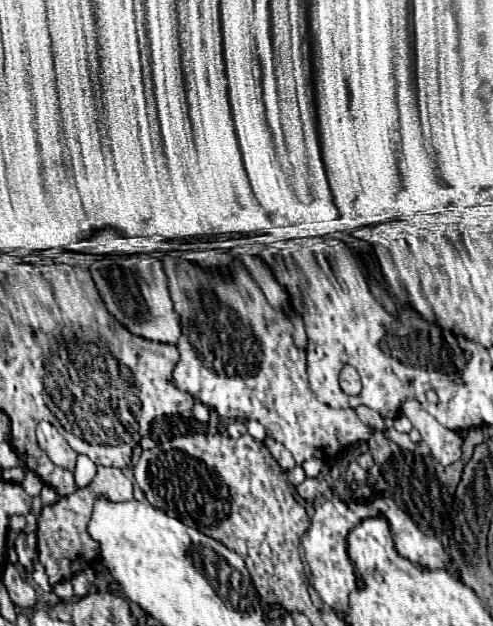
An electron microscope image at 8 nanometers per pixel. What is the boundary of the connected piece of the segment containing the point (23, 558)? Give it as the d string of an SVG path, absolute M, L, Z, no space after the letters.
M20 534L20 536L16 538L16 552L18 552L18 562L20 562L28 572L32 572L32 562L34 562L34 558L36 558L36 550L30 550L30 548L26 546L26 534Z

